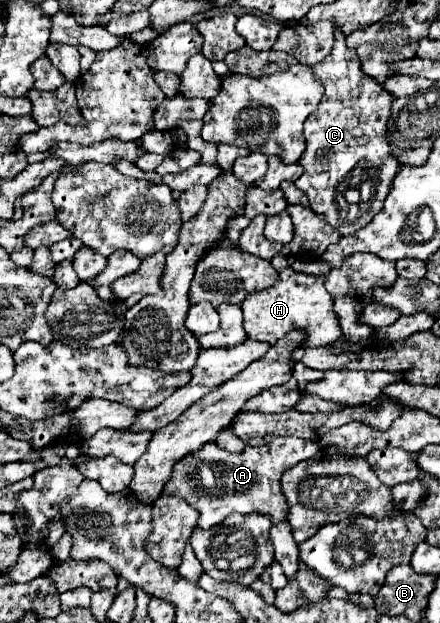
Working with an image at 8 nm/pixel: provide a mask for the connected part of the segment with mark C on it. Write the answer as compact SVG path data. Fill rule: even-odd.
M334 24L334 48L330 52L330 56L326 56L326 60L322 60L322 64L312 66L312 72L320 78L322 86L324 86L324 96L318 104L318 110L306 120L304 124L304 134L306 134L306 152L302 154L302 166L304 166L304 174L294 182L302 192L306 192L308 200L310 200L310 208L314 212L320 212L326 216L326 220L342 234L354 234L356 230L364 228L372 216L382 208L382 202L386 198L386 192L390 188L390 180L394 178L396 170L398 170L398 160L396 156L390 152L390 144L386 140L388 136L388 120L390 120L390 104L392 104L392 96L386 92L379 83L368 77L362 68L360 68L360 60L354 52L354 48L346 46L346 34L340 30L340 26ZM360 162L368 162L374 170L378 170L378 176L372 176L370 182L370 196L362 202L354 202L348 204L342 194L336 190L336 186L350 174L352 168L356 168L356 164Z

